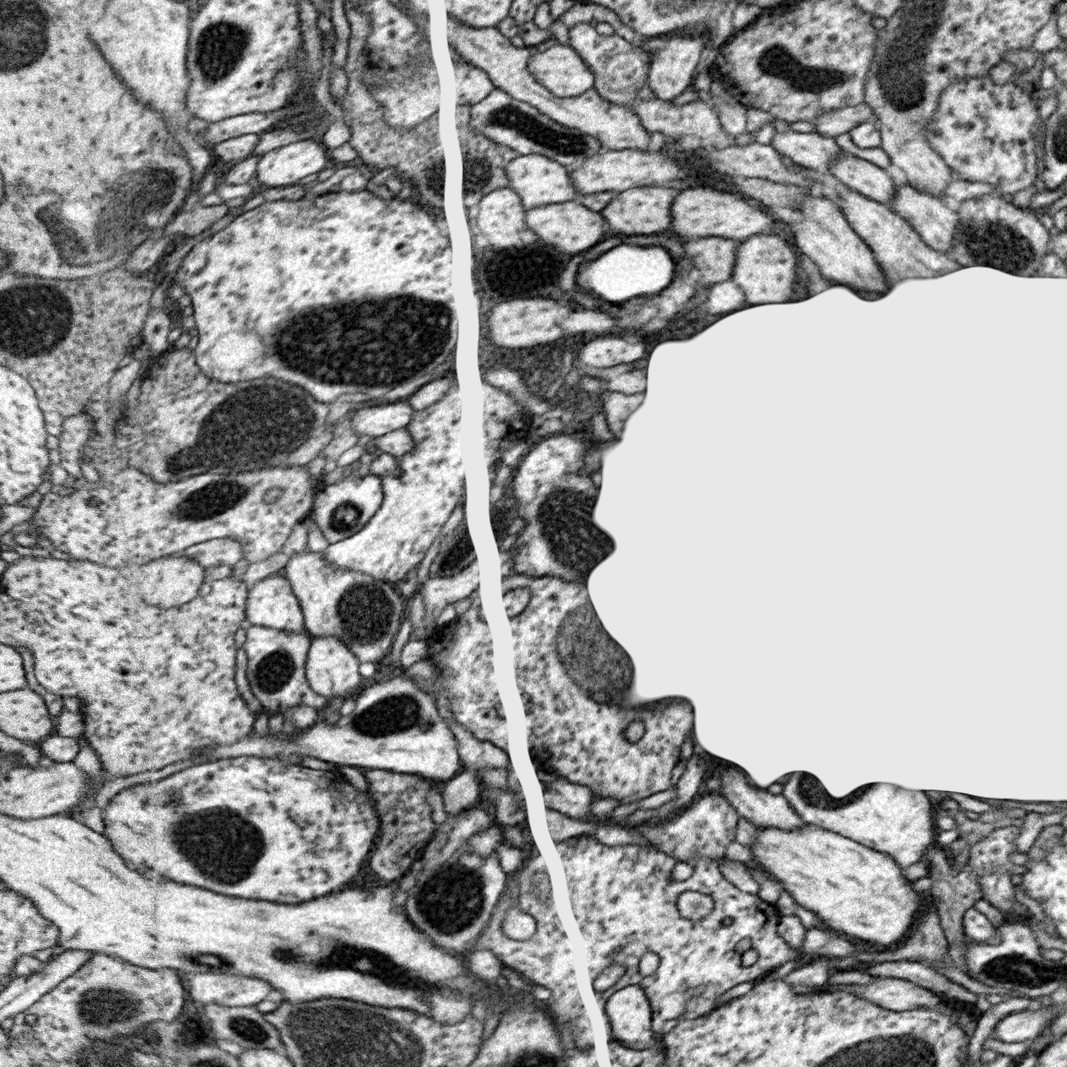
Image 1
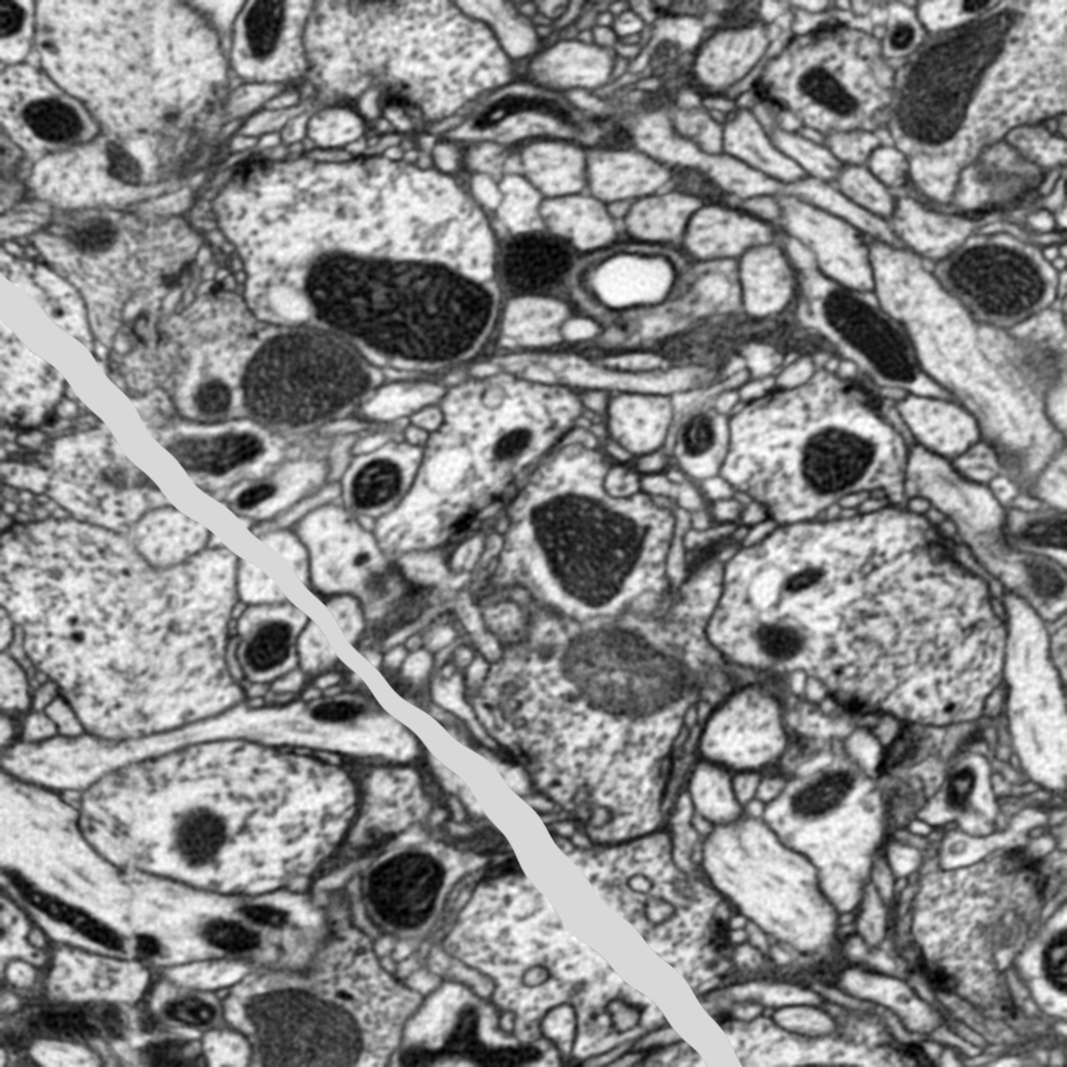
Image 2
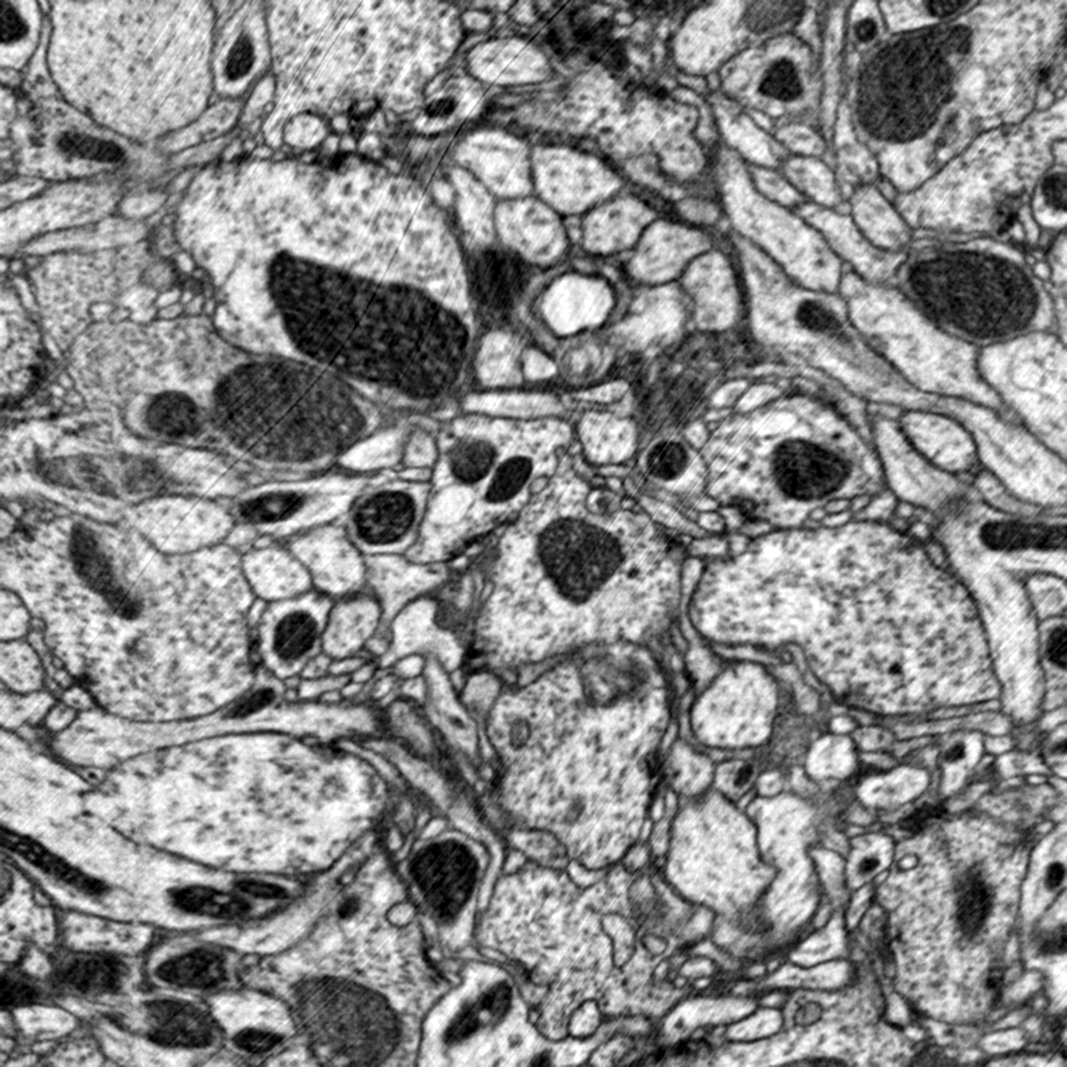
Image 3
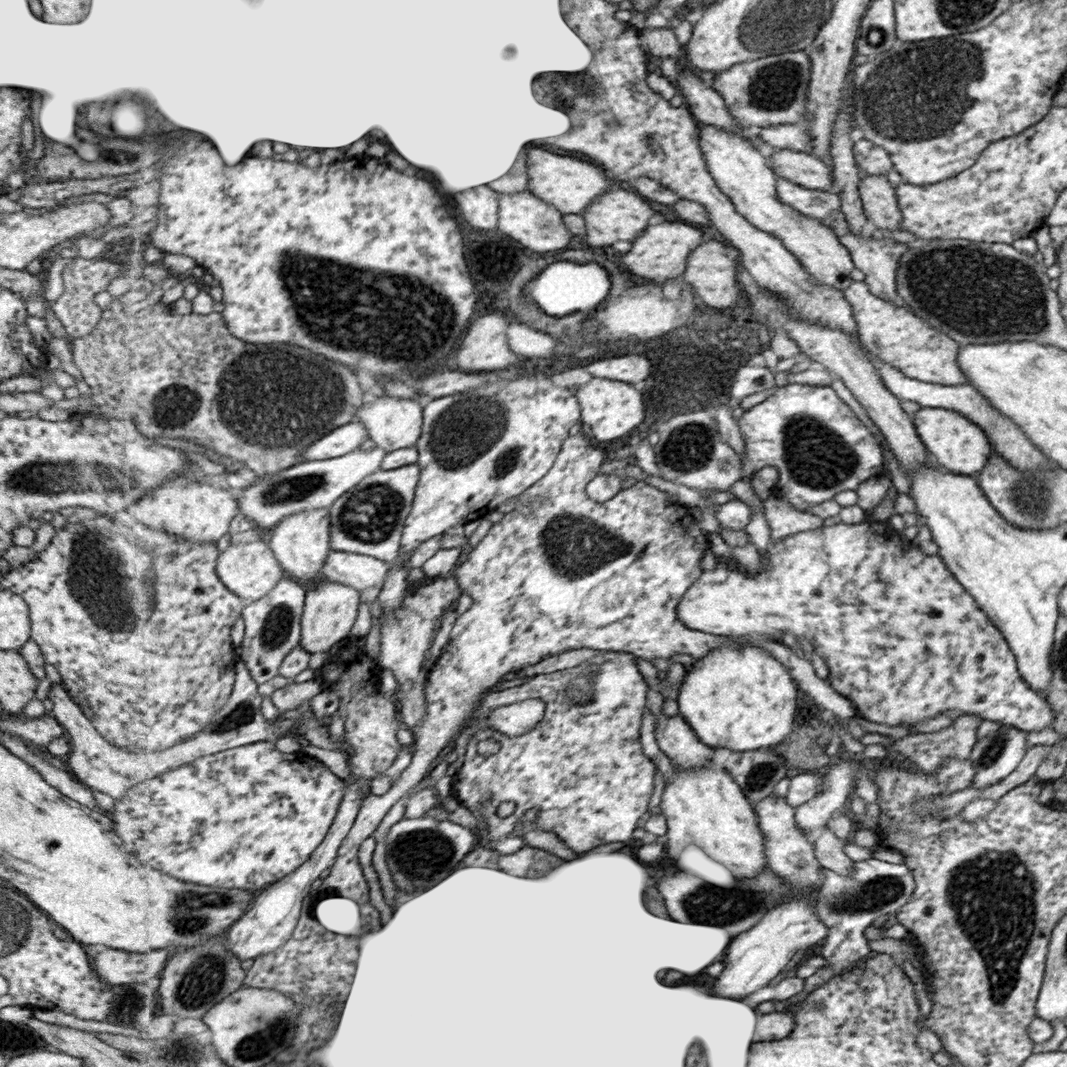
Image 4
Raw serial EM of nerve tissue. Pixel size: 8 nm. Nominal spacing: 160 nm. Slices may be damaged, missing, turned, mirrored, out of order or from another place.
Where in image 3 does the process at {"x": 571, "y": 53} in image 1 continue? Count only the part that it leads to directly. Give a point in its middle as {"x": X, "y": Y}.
{"x": 511, "y": 61}

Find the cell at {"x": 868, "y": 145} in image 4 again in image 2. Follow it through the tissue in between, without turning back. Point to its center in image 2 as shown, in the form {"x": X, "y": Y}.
{"x": 892, "y": 169}

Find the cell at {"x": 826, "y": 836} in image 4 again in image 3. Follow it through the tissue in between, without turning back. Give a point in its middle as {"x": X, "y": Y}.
{"x": 830, "y": 867}

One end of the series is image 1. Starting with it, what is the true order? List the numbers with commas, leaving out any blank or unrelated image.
1, 2, 3, 4

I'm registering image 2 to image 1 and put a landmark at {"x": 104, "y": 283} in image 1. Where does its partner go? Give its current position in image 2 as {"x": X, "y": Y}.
{"x": 162, "y": 212}

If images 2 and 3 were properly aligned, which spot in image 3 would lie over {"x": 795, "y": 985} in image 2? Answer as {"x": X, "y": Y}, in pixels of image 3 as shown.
{"x": 763, "y": 990}

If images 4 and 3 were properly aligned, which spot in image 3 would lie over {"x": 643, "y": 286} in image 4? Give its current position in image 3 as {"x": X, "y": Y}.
{"x": 623, "y": 302}

